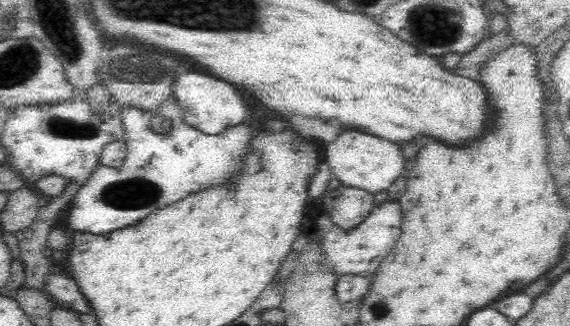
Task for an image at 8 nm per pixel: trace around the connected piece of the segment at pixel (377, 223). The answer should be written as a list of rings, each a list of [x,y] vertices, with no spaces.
[[[385,202],[381,206],[375,206],[371,216],[365,218],[363,224],[357,228],[345,232],[339,228],[321,206],[305,212],[300,226],[301,235],[309,238],[309,241],[319,241],[321,251],[323,251],[323,263],[331,265],[337,275],[354,274],[369,276],[371,272],[377,270],[381,260],[393,250],[399,232],[401,232],[401,212],[399,204],[395,202]]]

